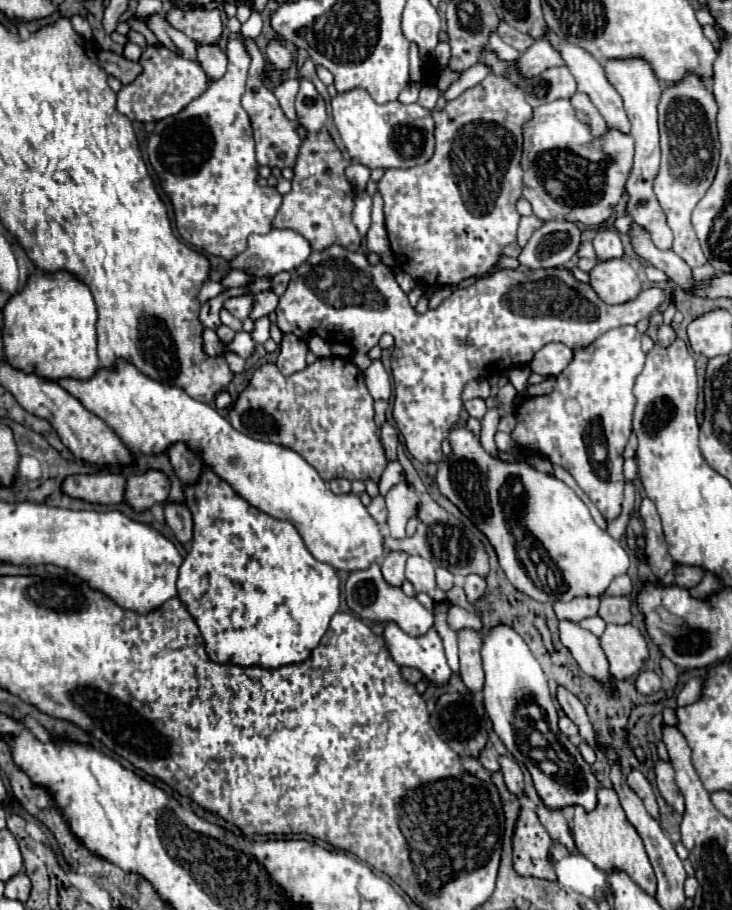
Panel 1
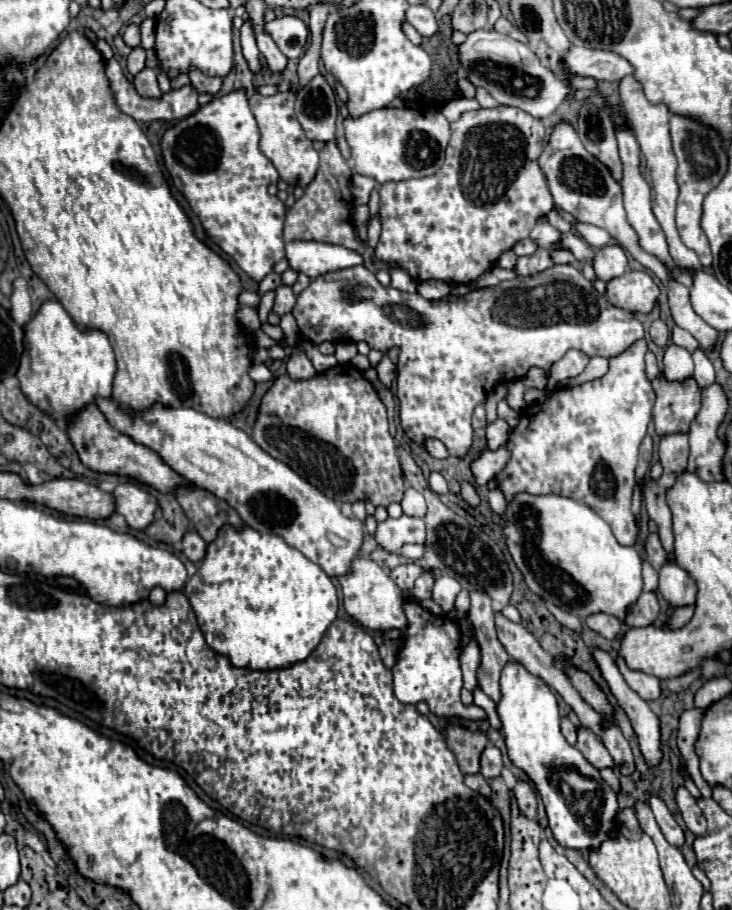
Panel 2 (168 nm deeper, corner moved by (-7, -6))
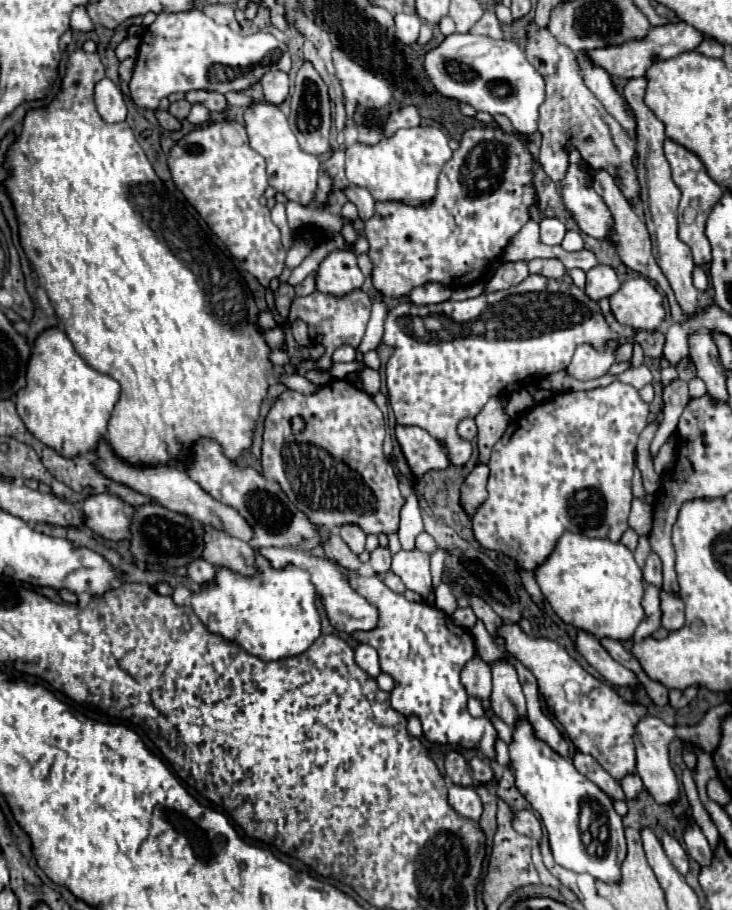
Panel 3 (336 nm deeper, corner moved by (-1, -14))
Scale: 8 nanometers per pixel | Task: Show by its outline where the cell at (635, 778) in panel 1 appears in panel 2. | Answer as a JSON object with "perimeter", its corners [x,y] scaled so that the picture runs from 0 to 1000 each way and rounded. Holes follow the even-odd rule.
{"perimeter":[[[888,873],[885,886],[891,888],[891,892],[893,892],[893,897],[896,897],[896,903],[899,903],[902,912],[904,912],[904,916],[910,919],[910,923],[913,923],[915,927],[921,927],[921,930],[929,930],[929,927],[934,925],[934,914],[932,914],[932,910],[923,905],[923,901],[921,901],[921,897],[915,895],[915,890],[910,888],[907,879],[899,877],[896,873]]]}

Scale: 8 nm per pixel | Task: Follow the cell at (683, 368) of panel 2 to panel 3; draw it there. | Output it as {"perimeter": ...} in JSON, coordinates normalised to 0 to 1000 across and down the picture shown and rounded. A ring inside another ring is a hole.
{"perimeter":[[[921,418],[913,426],[907,426],[907,433],[904,433],[904,440],[907,440],[907,462],[888,488],[888,499],[891,503],[899,499],[902,490],[910,486],[910,481],[923,473],[926,468],[926,459],[932,455],[932,451],[937,448],[937,444],[943,442],[943,435],[940,435],[940,420],[932,420],[932,418]]]}

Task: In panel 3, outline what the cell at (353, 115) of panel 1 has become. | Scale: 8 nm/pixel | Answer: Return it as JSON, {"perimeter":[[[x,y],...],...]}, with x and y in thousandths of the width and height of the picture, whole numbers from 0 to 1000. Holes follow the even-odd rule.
{"perimeter":[[[571,138],[544,143],[536,152],[519,154],[514,160],[484,156],[473,163],[473,196],[478,202],[500,207],[516,222],[549,222],[574,226],[596,215],[596,200],[604,182],[617,174],[612,149],[593,138]]]}

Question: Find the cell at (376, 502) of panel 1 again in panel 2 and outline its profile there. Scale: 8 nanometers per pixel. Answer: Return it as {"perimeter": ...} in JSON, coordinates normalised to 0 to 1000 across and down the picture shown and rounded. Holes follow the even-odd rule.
{"perimeter":[[[527,569],[516,574],[514,580],[514,596],[530,607],[544,607],[552,598],[579,598],[581,591],[582,578],[577,569]]]}

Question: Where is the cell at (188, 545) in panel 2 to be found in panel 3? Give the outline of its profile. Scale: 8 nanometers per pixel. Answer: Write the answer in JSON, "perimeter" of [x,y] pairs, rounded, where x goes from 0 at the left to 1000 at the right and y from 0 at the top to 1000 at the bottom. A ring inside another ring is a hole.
{"perimeter":[[[265,615],[257,622],[257,635],[268,642],[268,644],[281,644],[287,640],[295,637],[295,624],[290,620],[284,620],[281,615]]]}

